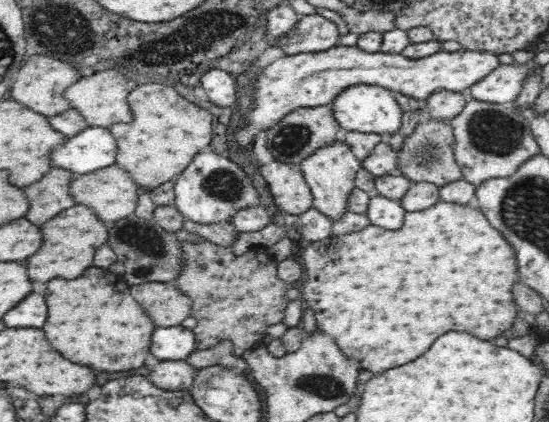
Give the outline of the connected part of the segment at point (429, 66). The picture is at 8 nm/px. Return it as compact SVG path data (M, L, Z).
M337 46L331 47L328 51L321 51L317 54L299 53L297 55L289 55L271 63L265 67L254 84L253 98L255 104L253 110L246 115L245 125L241 129L237 129L233 133L235 143L239 145L247 145L251 143L251 139L265 127L273 127L285 115L291 113L300 107L317 107L323 105L331 105L337 99L339 93L357 87L357 85L377 86L392 92L405 95L411 99L426 102L433 93L439 91L451 91L453 93L462 93L466 89L470 89L481 79L487 77L489 73L497 70L500 67L499 59L491 53L482 53L481 51L466 50L461 53L447 53L441 51L437 55L431 55L423 59L409 59L400 54L381 53L366 53L359 47Z

